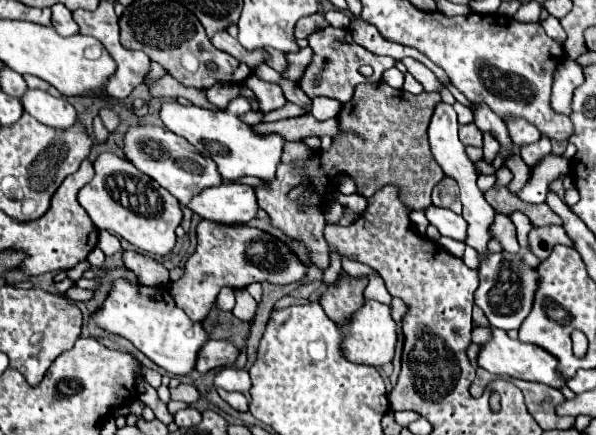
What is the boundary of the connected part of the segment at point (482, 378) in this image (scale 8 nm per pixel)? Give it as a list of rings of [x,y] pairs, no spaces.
[[[477,368],[477,378],[473,380],[473,384],[471,384],[471,396],[481,396],[481,392],[485,390],[485,386],[489,384],[489,378],[491,378],[491,374],[487,372],[487,370],[481,370],[481,368]]]

